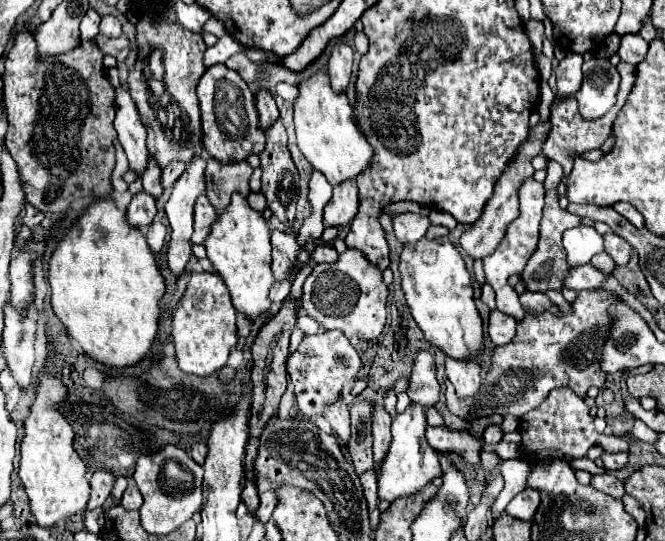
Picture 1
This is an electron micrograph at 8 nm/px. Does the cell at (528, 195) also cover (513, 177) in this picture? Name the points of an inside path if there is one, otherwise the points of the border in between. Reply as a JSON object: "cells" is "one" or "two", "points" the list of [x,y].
{"cells":"two","points":[[483,260],[500,245],[508,226],[519,216],[518,190],[524,180],[533,177]]}

